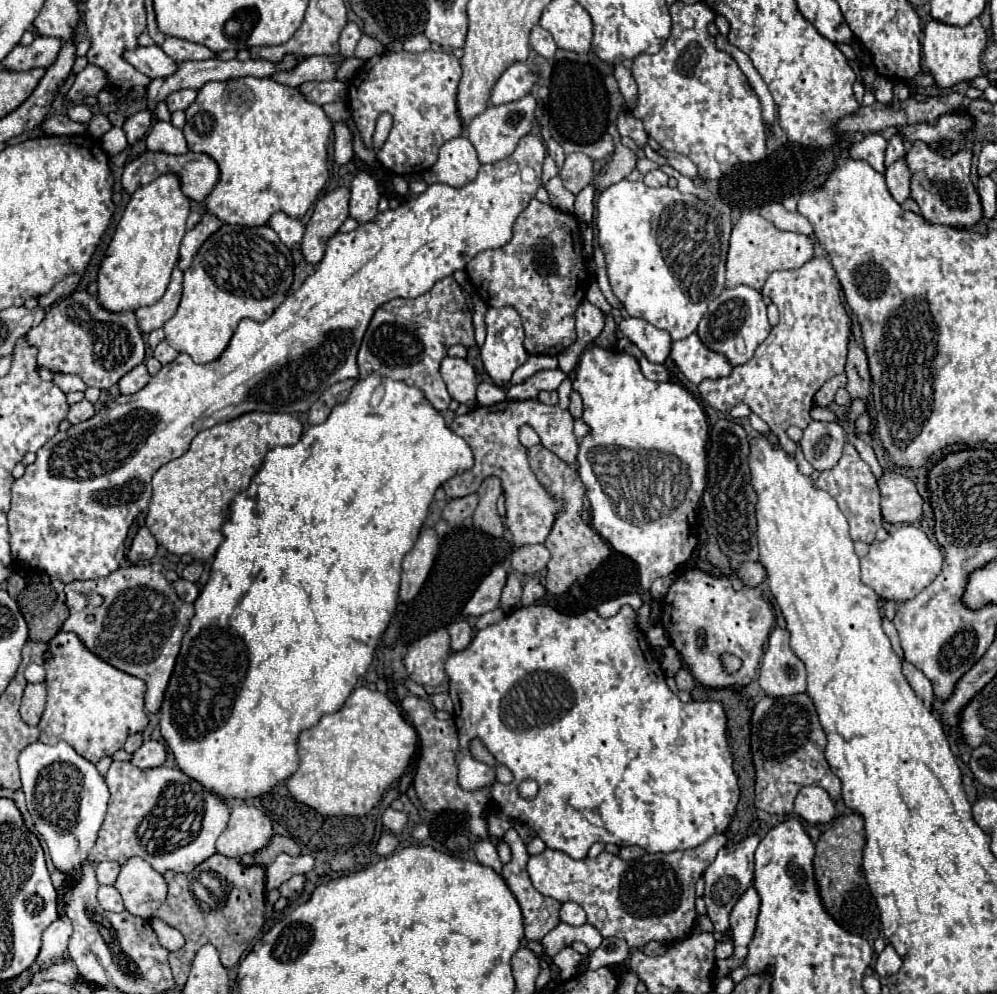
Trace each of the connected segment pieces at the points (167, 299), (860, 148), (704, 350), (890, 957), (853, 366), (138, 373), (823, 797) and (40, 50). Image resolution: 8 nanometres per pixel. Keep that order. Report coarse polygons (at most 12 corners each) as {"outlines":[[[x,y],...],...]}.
{"outlines":[[[173,270],[165,296],[137,308],[139,328],[147,334],[177,312],[183,270]],[[865,136],[851,146],[853,160],[865,160],[883,174],[887,140],[883,136]],[[697,334],[673,342],[671,360],[693,384],[735,368]],[[887,944],[877,956],[877,976],[897,974],[901,958]],[[851,338],[845,388],[853,398],[871,394],[867,356]],[[145,364],[119,380],[119,392],[129,396],[149,382]],[[805,786],[795,814],[809,824],[835,816],[831,796],[819,786]],[[35,36],[1,62],[7,70],[47,68],[61,48],[59,38]]]}

